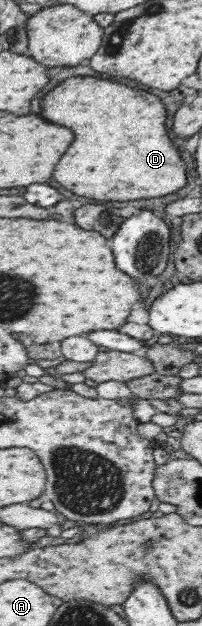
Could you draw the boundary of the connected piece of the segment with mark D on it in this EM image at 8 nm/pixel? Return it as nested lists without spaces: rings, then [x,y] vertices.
[[[91,76],[67,78],[52,88],[41,100],[41,117],[69,127],[75,135],[67,153],[59,159],[53,179],[75,193],[78,197],[87,197],[95,201],[130,202],[141,199],[153,199],[175,193],[185,187],[185,161],[181,161],[177,148],[169,141],[165,131],[165,107],[163,103],[147,93],[137,91],[137,87],[127,82],[111,83],[111,80]]]

